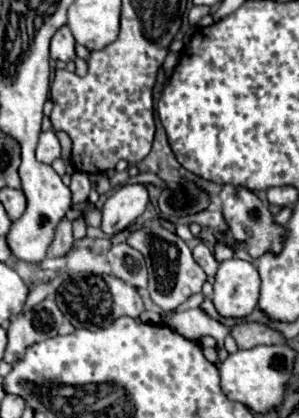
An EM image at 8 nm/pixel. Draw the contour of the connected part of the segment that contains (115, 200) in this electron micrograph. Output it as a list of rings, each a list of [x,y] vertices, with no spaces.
[[[126,185],[118,189],[112,197],[106,199],[102,207],[102,231],[108,237],[120,233],[130,223],[134,223],[138,215],[144,213],[146,205],[148,191],[144,185]]]

